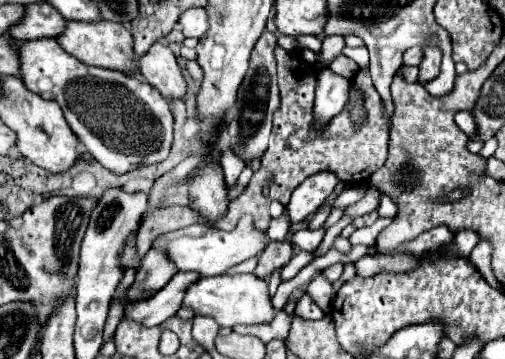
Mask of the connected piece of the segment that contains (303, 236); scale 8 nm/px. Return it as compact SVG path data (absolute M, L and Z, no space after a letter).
M318 228L318 230L296 230L292 234L292 242L294 246L298 246L300 250L308 250L312 252L324 238L324 228Z

